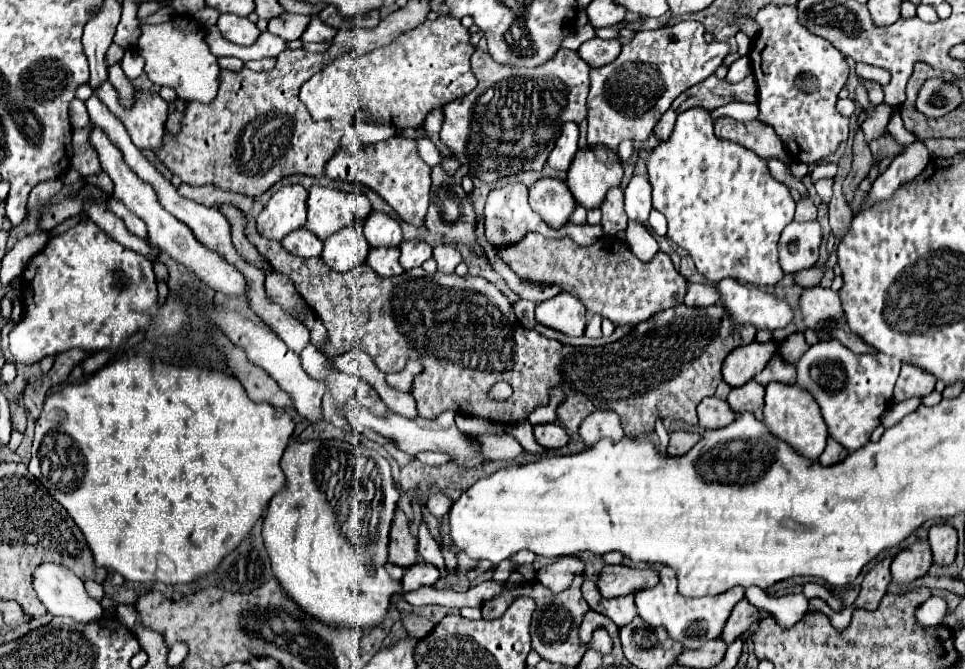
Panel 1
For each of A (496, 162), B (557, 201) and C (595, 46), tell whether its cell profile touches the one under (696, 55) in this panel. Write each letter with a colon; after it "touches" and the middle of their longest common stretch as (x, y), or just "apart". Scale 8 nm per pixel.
A: touches (587, 93)
B: apart
C: touches (609, 62)

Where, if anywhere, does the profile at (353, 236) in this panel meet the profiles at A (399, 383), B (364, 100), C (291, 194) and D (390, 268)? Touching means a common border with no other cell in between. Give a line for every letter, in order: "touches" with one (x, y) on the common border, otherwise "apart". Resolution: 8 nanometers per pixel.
A: apart
B: apart
C: apart
D: touches (367, 254)

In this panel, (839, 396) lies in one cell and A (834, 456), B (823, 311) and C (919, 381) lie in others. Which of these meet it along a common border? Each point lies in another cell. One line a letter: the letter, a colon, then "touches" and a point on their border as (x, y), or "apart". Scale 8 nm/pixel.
A: touches (839, 443)
B: touches (847, 346)
C: touches (895, 382)

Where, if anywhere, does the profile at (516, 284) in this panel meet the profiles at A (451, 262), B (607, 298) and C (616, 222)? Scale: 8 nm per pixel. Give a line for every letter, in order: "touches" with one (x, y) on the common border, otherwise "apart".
A: apart
B: touches (533, 280)
C: apart

